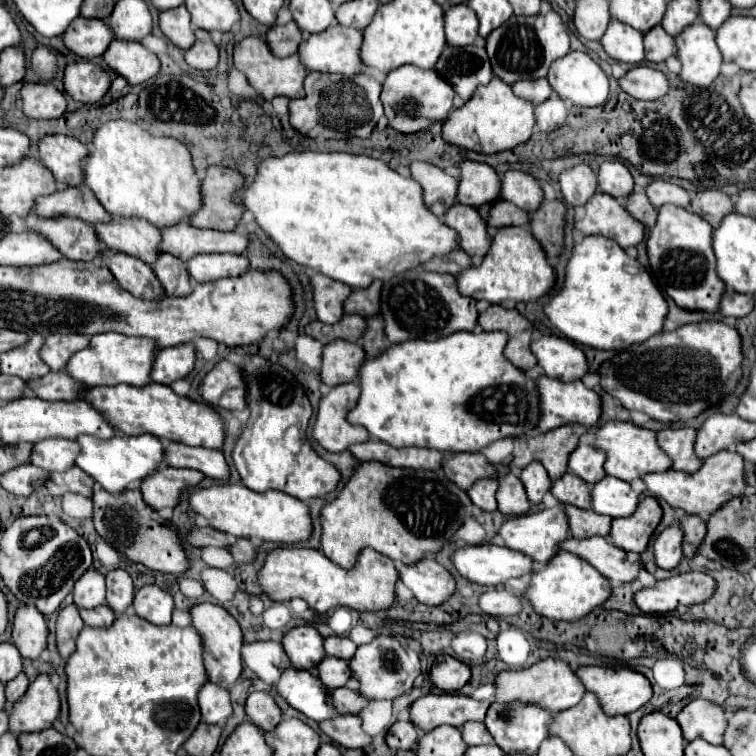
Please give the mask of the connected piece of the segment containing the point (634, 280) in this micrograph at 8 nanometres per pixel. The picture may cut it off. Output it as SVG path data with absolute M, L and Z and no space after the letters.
M586 235L580 243L574 243L572 257L566 263L564 285L544 305L544 315L558 331L564 333L566 339L594 349L628 349L630 345L642 343L644 339L662 331L662 321L666 313L668 303L658 287L652 283L646 269L636 259L628 257L618 243L612 243L604 235Z

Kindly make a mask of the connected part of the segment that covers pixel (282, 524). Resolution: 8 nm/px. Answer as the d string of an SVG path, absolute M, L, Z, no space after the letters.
M224 483L212 487L196 487L188 495L188 503L198 515L204 515L208 519L208 525L212 525L212 529L218 529L232 537L248 537L290 545L306 541L312 533L308 505L280 491L256 493L242 483Z

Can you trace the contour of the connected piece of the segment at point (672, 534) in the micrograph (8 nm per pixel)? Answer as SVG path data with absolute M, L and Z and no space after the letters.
M678 525L664 529L654 539L654 561L662 569L674 569L682 559L682 531Z

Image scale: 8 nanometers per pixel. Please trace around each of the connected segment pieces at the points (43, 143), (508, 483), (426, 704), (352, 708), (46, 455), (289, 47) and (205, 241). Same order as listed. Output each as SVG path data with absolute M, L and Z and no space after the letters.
M46 135L38 143L38 155L60 187L82 183L80 163L84 155L88 155L88 149L78 139L68 135Z
M506 473L504 477L500 477L496 499L498 499L498 511L504 515L522 515L530 509L524 485L516 473Z
M426 695L412 703L410 721L416 723L416 727L424 733L440 725L452 725L460 729L468 721L484 721L488 705L488 701L476 701L466 695Z
M348 687L330 691L330 695L332 695L332 701L336 703L336 709L340 709L340 715L348 715L348 713L358 715L370 703L370 699L360 695L360 691L352 691Z
M50 437L34 443L30 463L44 471L66 471L74 465L76 459L76 441Z
M290 21L286 25L274 25L272 29L268 29L266 39L272 47L272 53L276 53L278 57L288 57L298 51L300 43L304 41L304 33L294 21Z
M188 221L160 227L160 235L162 239L158 249L162 253L172 253L182 261L188 261L198 253L244 253L248 245L248 237L242 233L198 229Z

